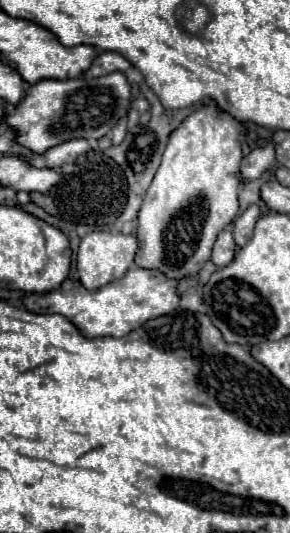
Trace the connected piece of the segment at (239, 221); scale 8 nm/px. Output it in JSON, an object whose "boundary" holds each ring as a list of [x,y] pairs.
{"boundary":[[[249,205],[249,207],[235,219],[235,223],[233,223],[233,239],[235,239],[235,243],[237,243],[239,247],[243,247],[243,245],[251,239],[253,227],[255,227],[259,215],[261,215],[259,207],[257,207],[257,205]]]}

